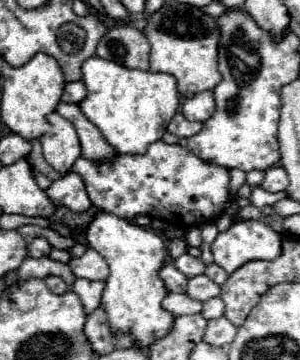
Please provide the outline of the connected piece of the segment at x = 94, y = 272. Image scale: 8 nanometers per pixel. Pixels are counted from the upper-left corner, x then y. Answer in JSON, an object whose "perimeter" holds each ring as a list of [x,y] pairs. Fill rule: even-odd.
{"perimeter":[[[87,249],[87,253],[83,257],[73,257],[69,263],[71,271],[77,277],[89,279],[89,281],[105,281],[107,279],[107,261],[103,261],[103,257],[99,257],[99,253],[95,253],[95,249]]]}

